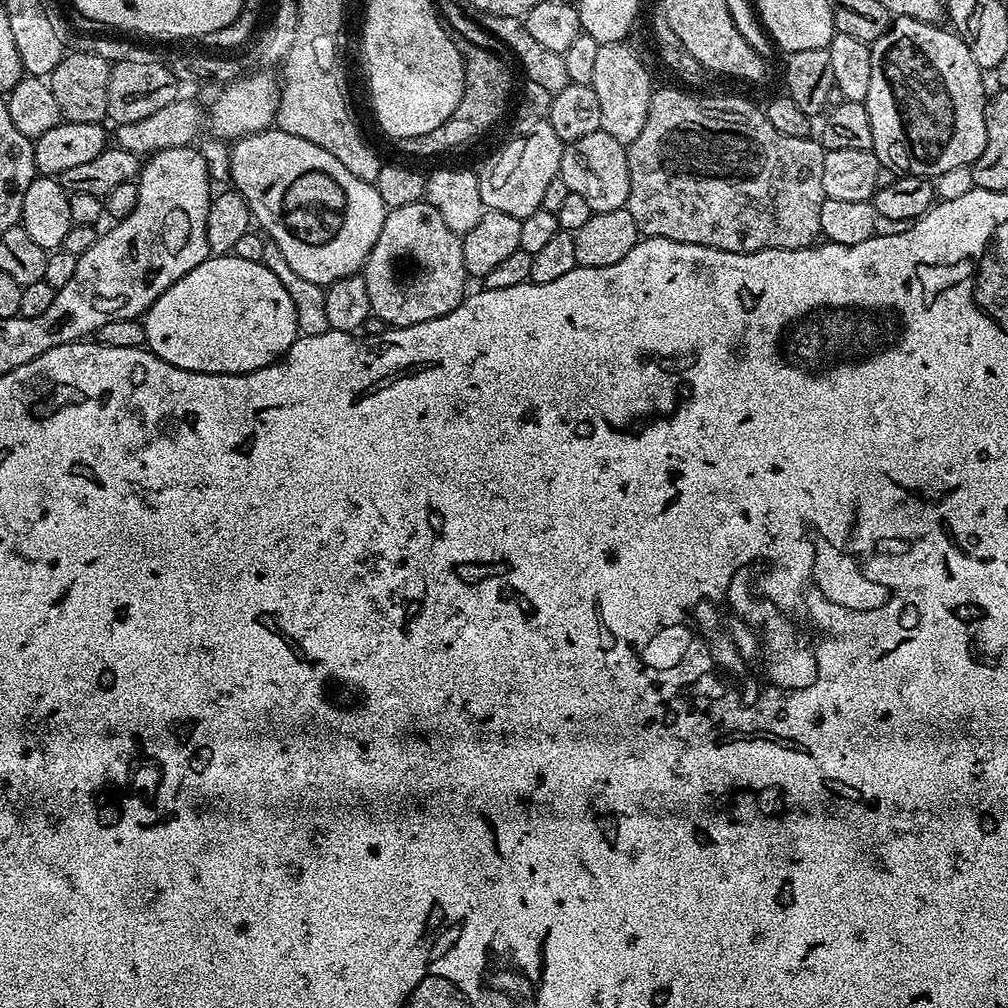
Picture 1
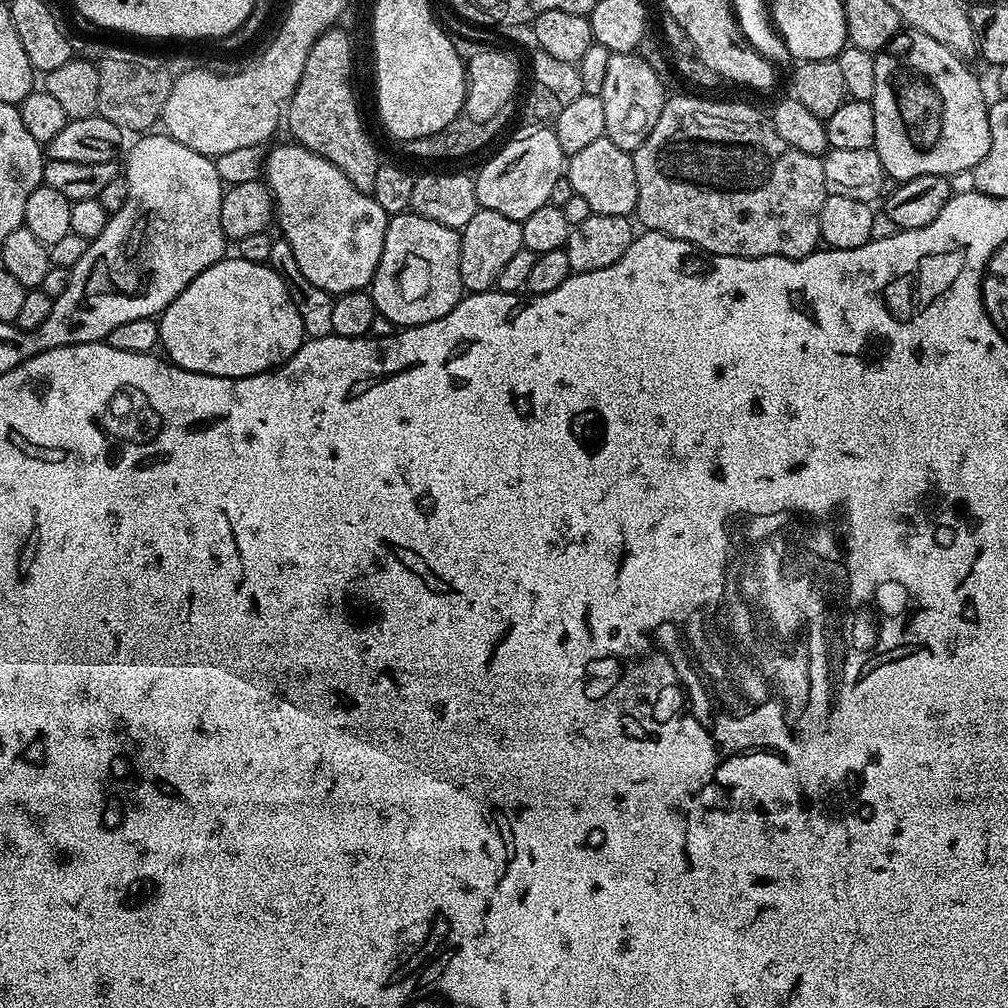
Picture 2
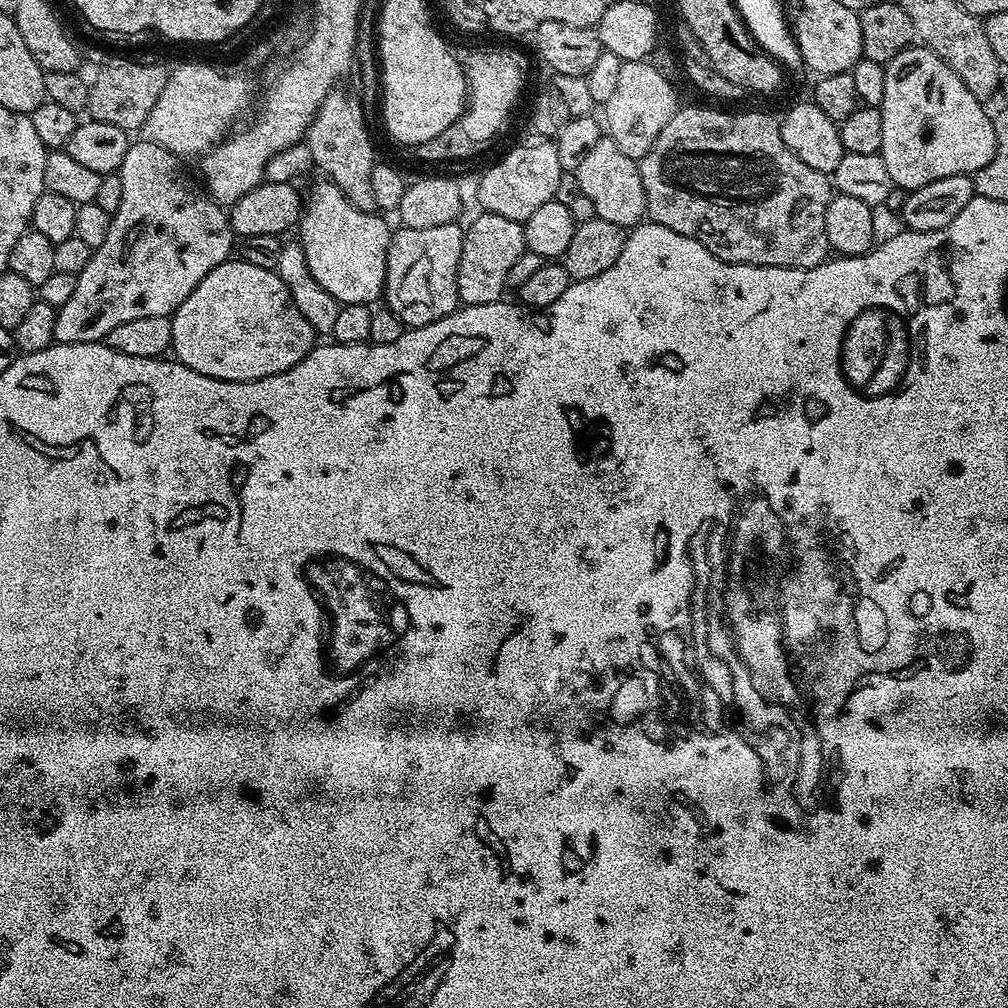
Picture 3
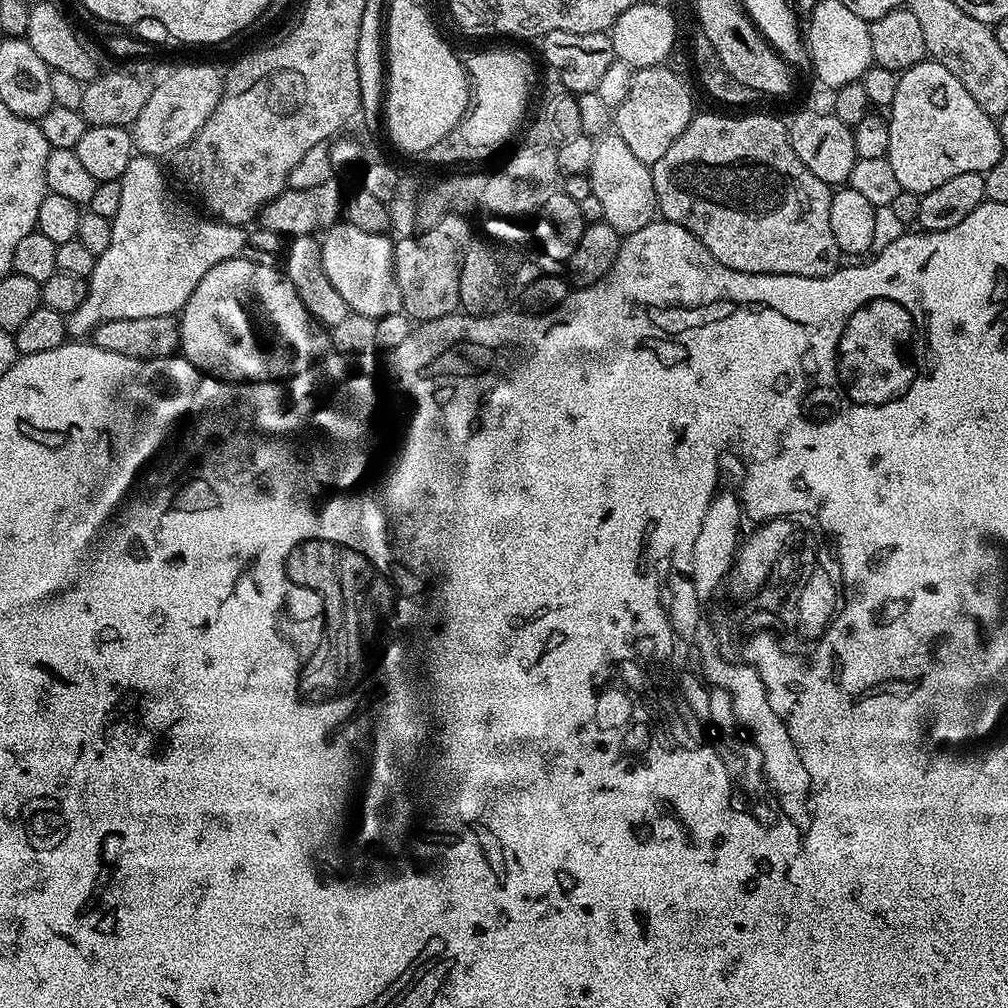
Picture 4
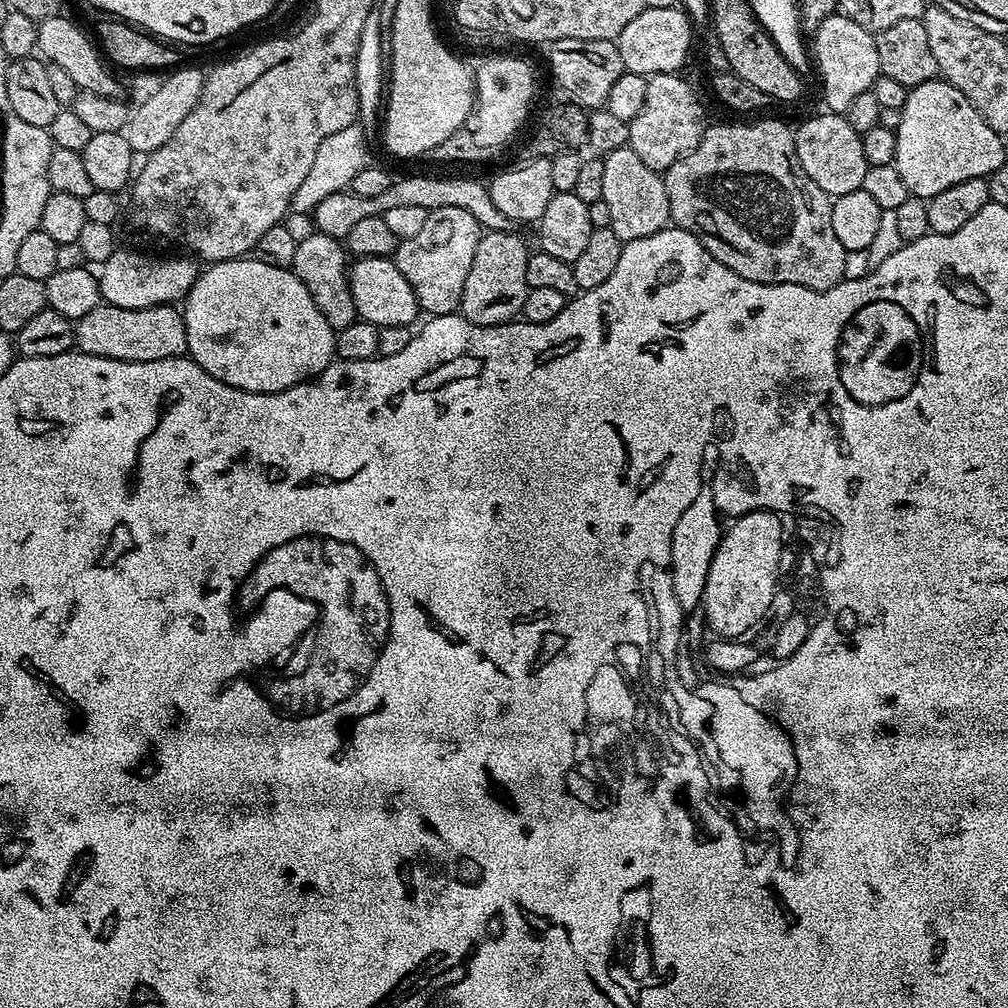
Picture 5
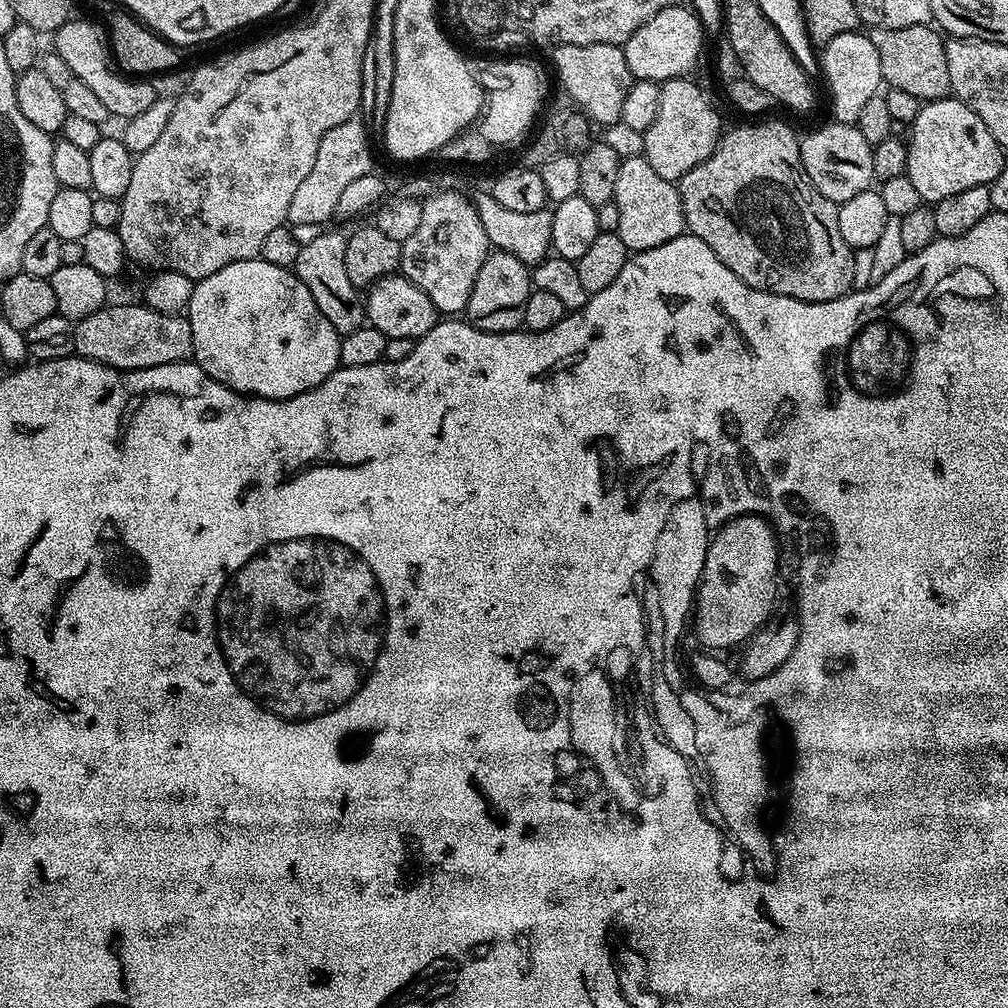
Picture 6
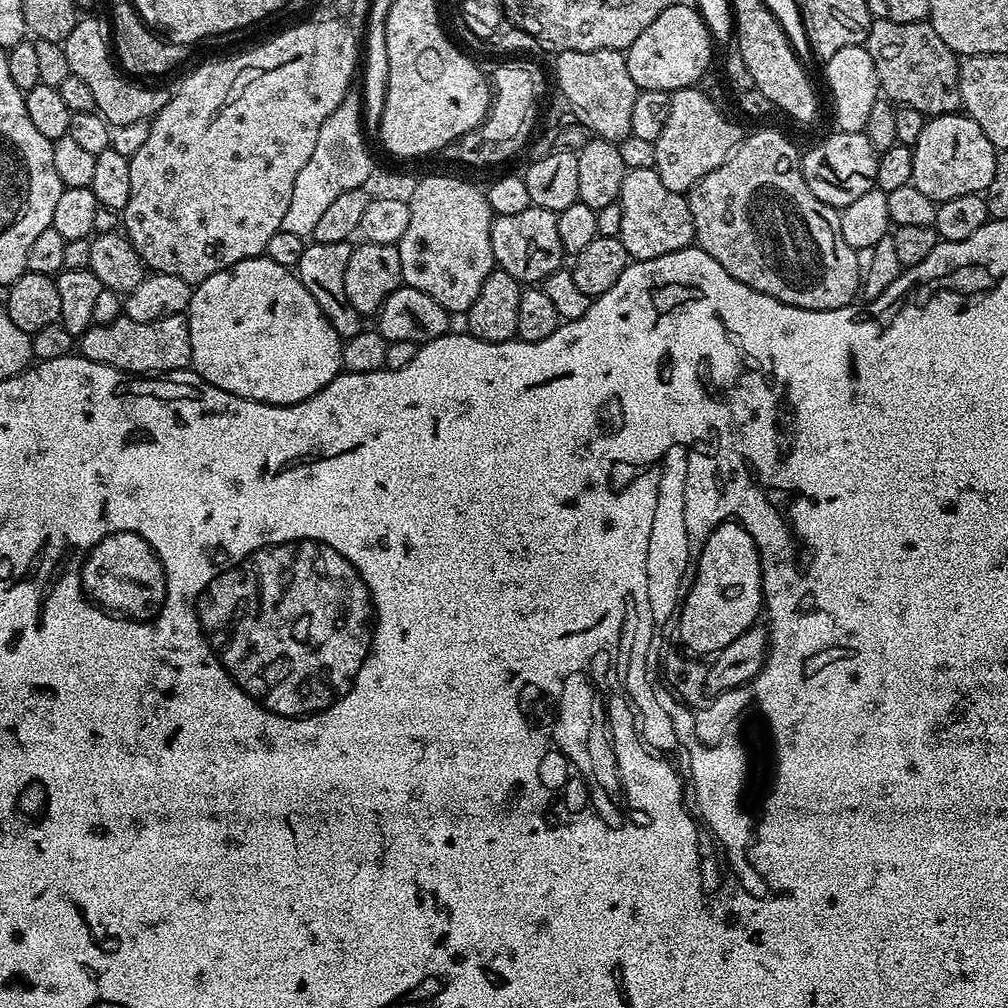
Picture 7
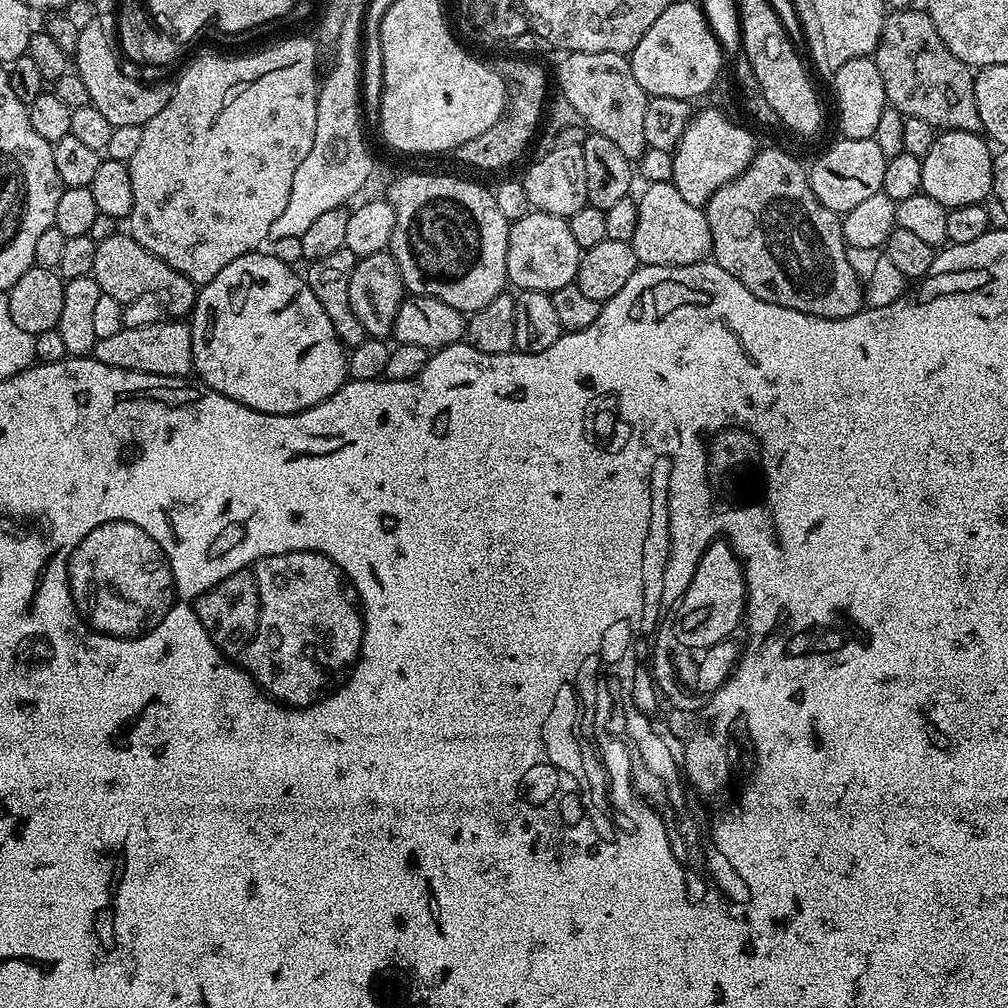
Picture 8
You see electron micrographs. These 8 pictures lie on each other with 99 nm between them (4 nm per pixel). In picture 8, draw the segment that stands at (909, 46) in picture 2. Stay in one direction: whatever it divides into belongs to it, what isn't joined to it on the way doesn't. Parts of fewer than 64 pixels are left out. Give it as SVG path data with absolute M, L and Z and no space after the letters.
M941 131L930 146L930 154L920 161L923 192L946 209L984 204L992 193L993 155L989 141L980 132Z

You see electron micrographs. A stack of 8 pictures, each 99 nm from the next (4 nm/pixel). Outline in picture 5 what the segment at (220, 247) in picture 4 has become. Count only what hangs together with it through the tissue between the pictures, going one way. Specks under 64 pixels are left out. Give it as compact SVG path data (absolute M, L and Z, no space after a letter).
M113 252L98 272L101 301L122 306L126 310L142 310L159 304L174 304L185 299L196 281L198 266L193 259L181 257L155 260L154 257L143 256L140 252Z

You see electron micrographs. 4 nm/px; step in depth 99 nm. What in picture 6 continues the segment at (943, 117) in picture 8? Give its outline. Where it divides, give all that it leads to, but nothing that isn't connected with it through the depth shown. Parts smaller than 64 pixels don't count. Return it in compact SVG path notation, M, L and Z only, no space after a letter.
M919 24L901 28L872 28L874 50L882 62L884 84L888 88L906 90L922 102L945 99L951 93L950 73L946 70L945 37L935 27Z

